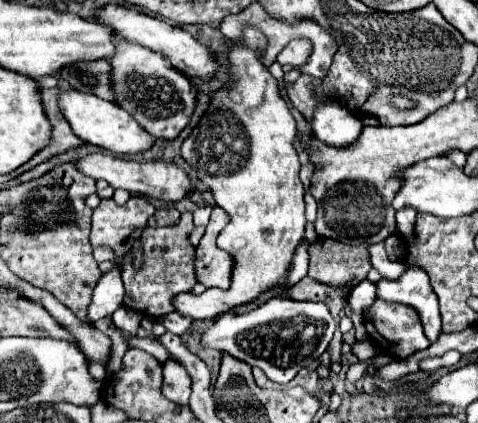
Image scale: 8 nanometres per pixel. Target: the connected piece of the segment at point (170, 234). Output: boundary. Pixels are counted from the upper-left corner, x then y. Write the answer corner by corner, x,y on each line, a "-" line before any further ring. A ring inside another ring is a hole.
184,212
180,222
174,228
146,228
142,232
144,244
144,266
134,270
130,264
122,268
122,280
126,294
132,296
132,304
142,304
142,312
150,318
160,318
174,310
172,298
178,292
190,292
198,282
194,276
194,246
188,240
188,234
194,230
192,212

